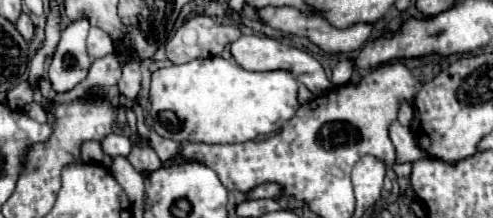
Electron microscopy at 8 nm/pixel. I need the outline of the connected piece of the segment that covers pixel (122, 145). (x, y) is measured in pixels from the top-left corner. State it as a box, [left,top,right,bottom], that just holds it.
[101,135,131,157]

